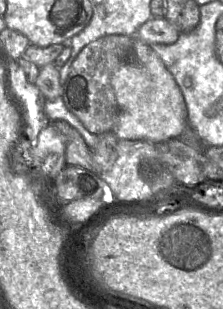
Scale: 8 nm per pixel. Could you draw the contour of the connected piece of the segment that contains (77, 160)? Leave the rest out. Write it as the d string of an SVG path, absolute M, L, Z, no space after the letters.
M64 120L51 121L65 145L66 165L76 165L94 171L92 150L80 133Z

